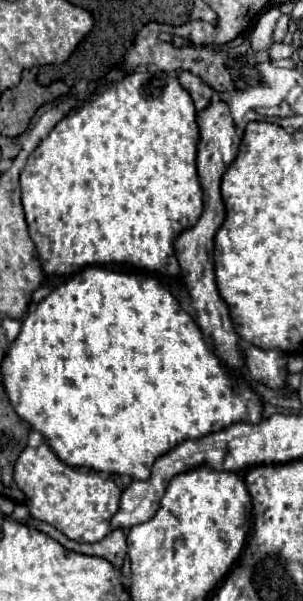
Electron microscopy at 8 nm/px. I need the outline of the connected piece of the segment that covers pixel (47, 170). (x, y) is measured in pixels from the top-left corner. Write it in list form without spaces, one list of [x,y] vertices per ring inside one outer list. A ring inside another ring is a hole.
[[[134,71],[120,79],[118,83],[108,85],[96,99],[90,99],[84,103],[82,109],[66,115],[62,121],[56,123],[56,127],[48,133],[46,139],[40,141],[40,145],[32,151],[32,155],[26,161],[26,167],[20,173],[20,187],[22,187],[22,205],[26,213],[26,223],[30,237],[36,245],[38,259],[42,265],[42,271],[48,275],[68,275],[70,267],[80,269],[94,263],[130,263],[140,269],[148,269],[160,275],[176,277],[180,275],[180,265],[174,257],[174,239],[188,227],[196,225],[196,221],[202,215],[202,187],[198,183],[196,175],[196,145],[198,145],[198,125],[196,125],[196,109],[186,89],[178,83],[176,77],[168,73],[154,73],[154,71]],[[76,225],[76,239],[70,241],[70,231],[74,231]]]

